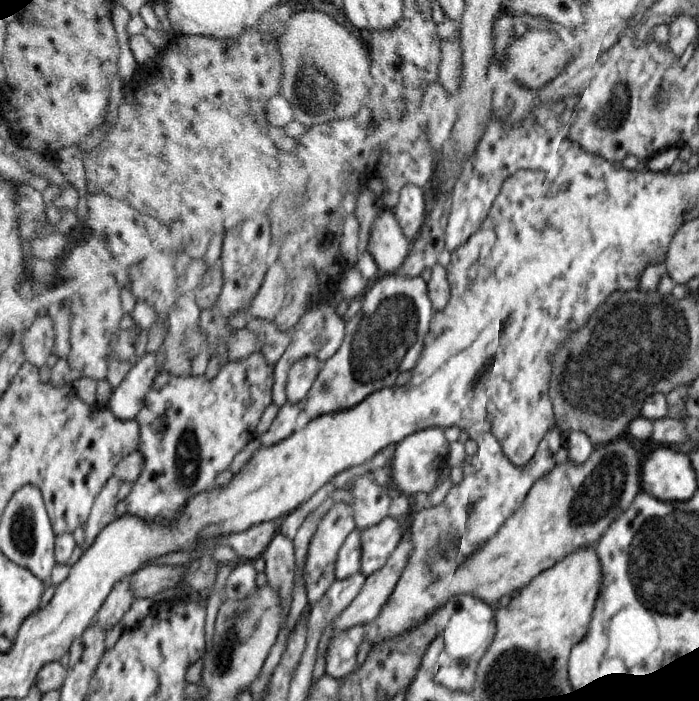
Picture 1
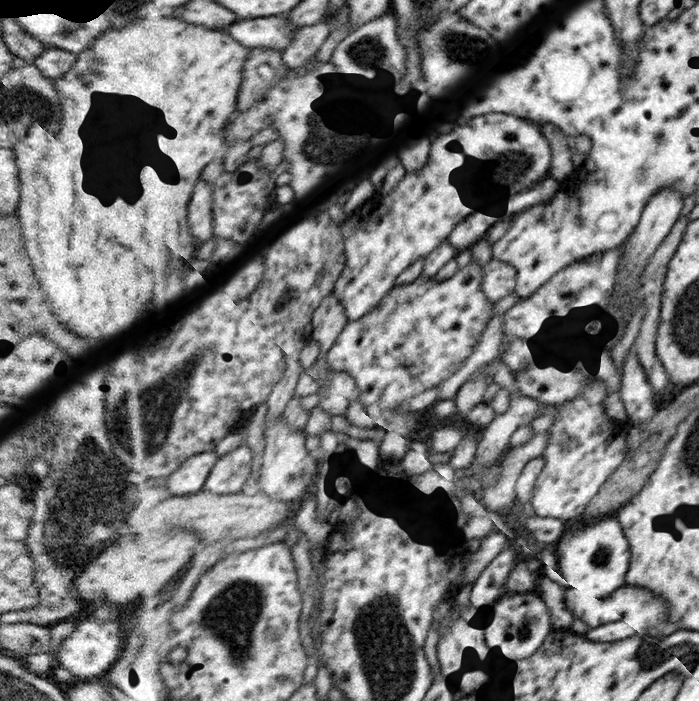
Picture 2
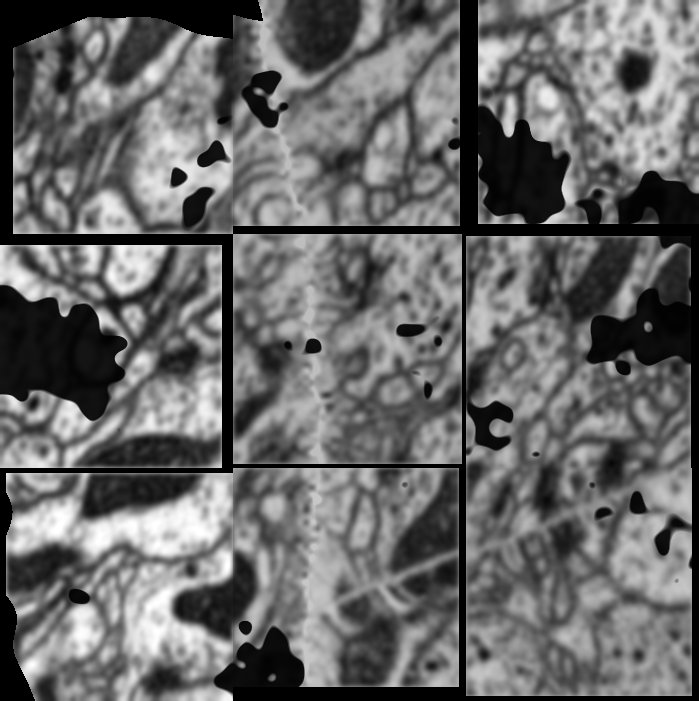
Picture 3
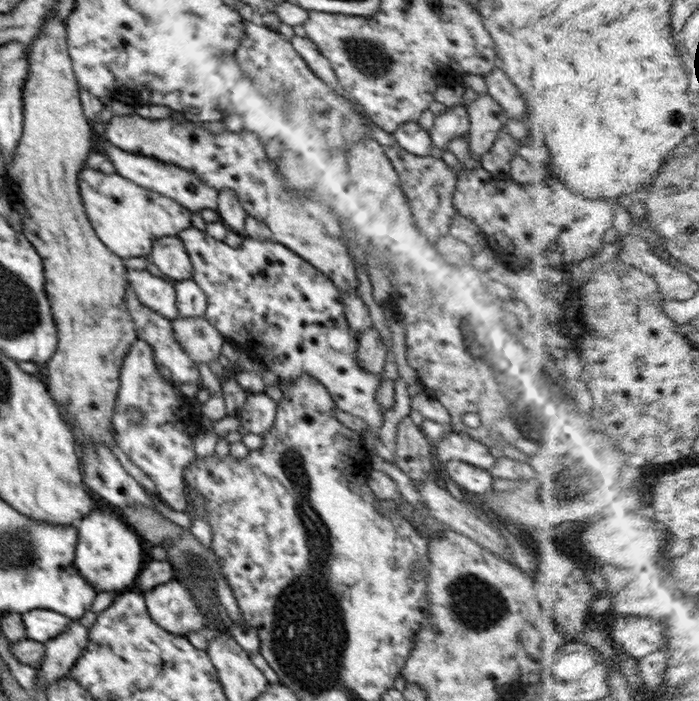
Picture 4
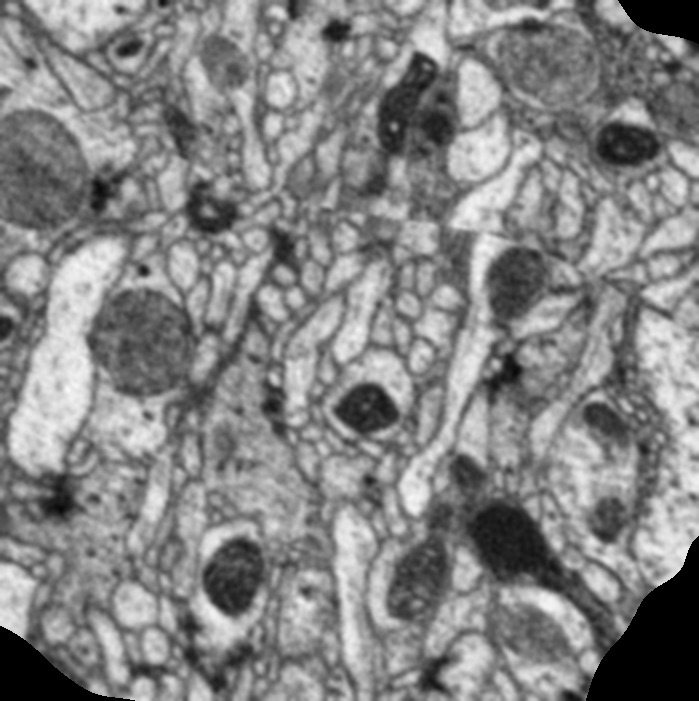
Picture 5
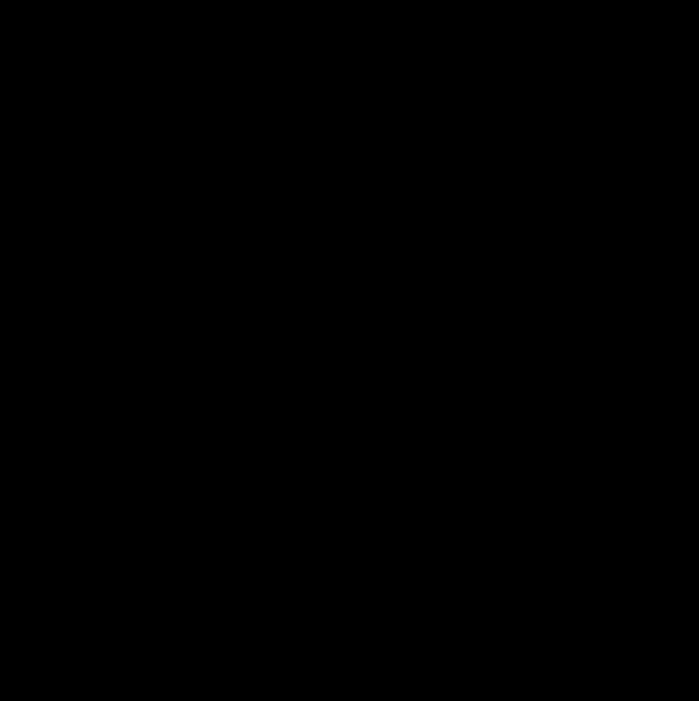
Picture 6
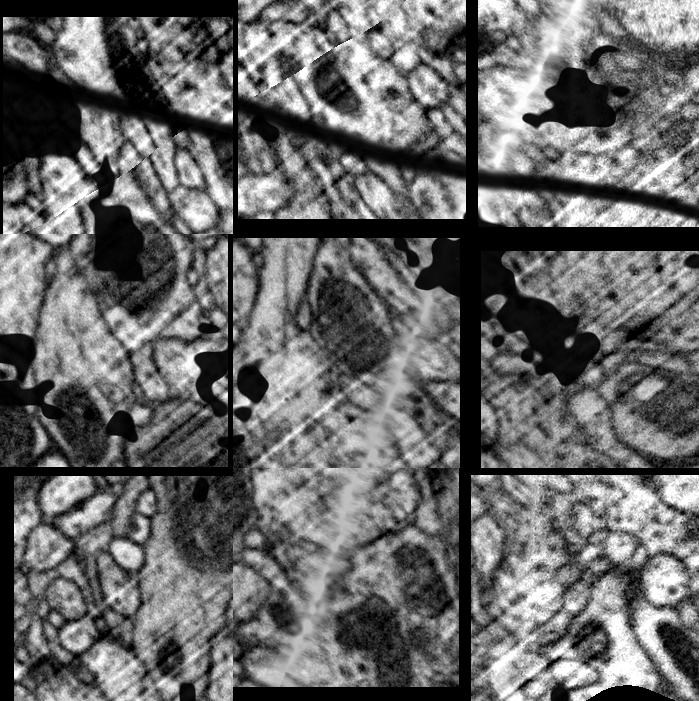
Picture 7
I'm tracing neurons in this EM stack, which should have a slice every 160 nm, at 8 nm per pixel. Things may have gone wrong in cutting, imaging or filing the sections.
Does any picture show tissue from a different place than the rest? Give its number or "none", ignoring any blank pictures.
5

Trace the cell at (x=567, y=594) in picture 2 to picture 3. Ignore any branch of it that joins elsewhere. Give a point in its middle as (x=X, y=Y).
(x=105, y=229)

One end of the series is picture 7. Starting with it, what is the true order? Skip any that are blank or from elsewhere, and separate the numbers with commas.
7, 1, 4, 3, 2

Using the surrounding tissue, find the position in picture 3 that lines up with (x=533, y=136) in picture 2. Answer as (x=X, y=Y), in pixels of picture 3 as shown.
(x=553, y=94)

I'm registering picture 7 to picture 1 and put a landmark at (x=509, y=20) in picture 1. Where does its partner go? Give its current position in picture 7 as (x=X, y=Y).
(x=576, y=593)

